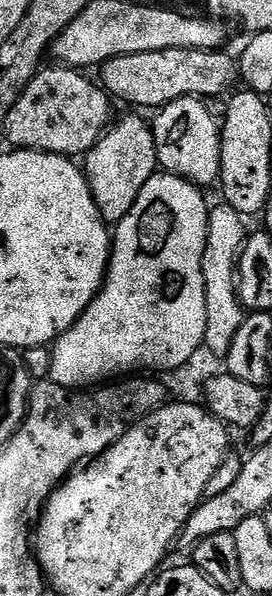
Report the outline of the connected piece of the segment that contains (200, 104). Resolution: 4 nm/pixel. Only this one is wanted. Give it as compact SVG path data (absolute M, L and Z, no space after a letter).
M180 98L171 104L160 107L152 119L151 129L155 140L158 167L164 173L177 174L180 178L195 183L202 188L216 183L221 177L221 132L218 119L213 119L213 114L208 110L206 103L200 98Z

